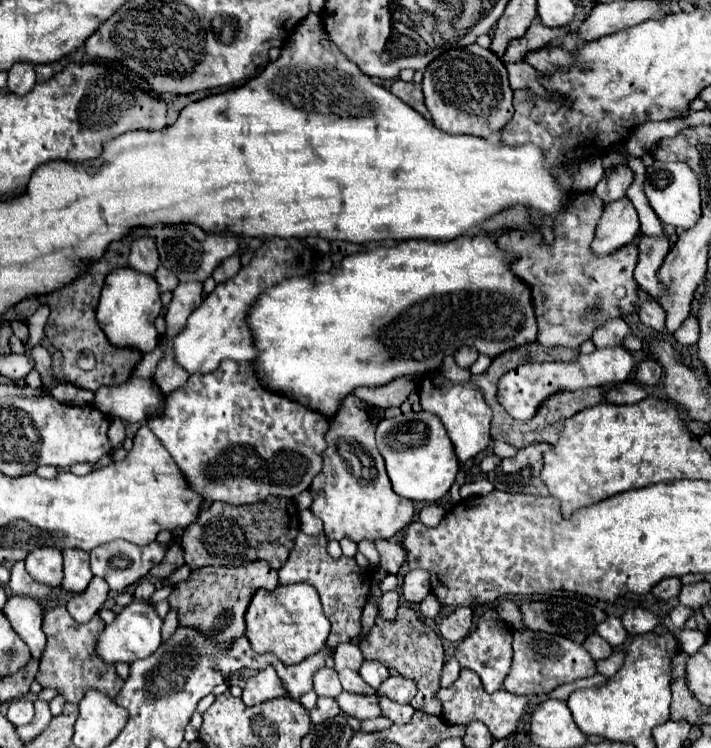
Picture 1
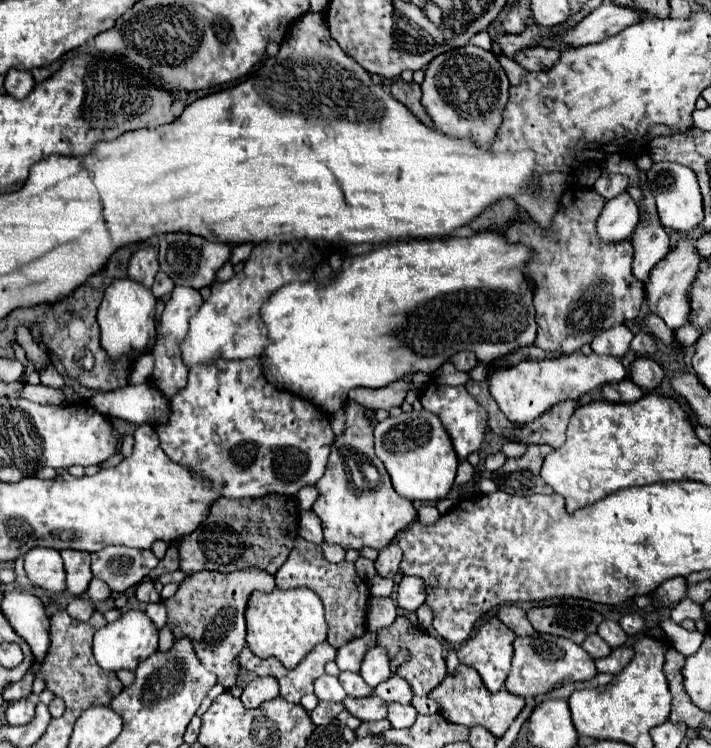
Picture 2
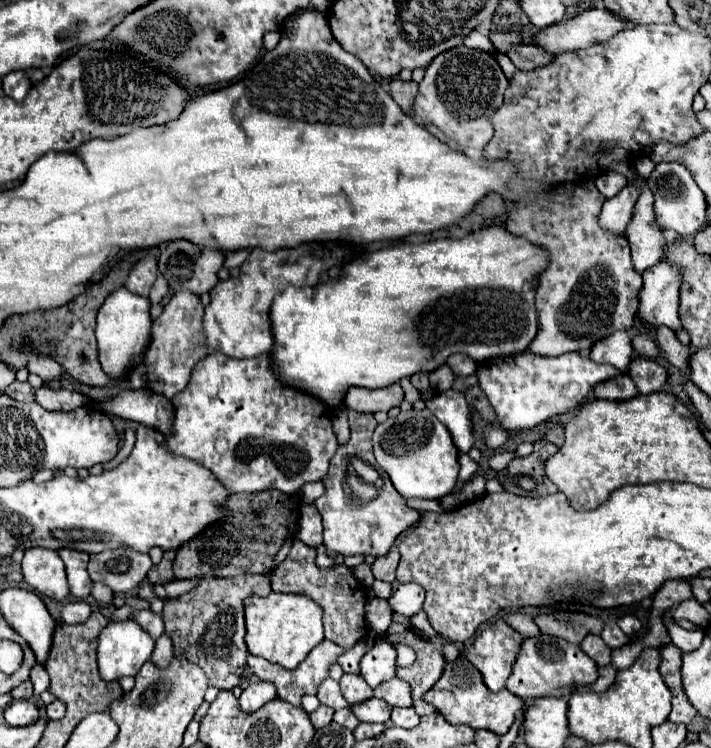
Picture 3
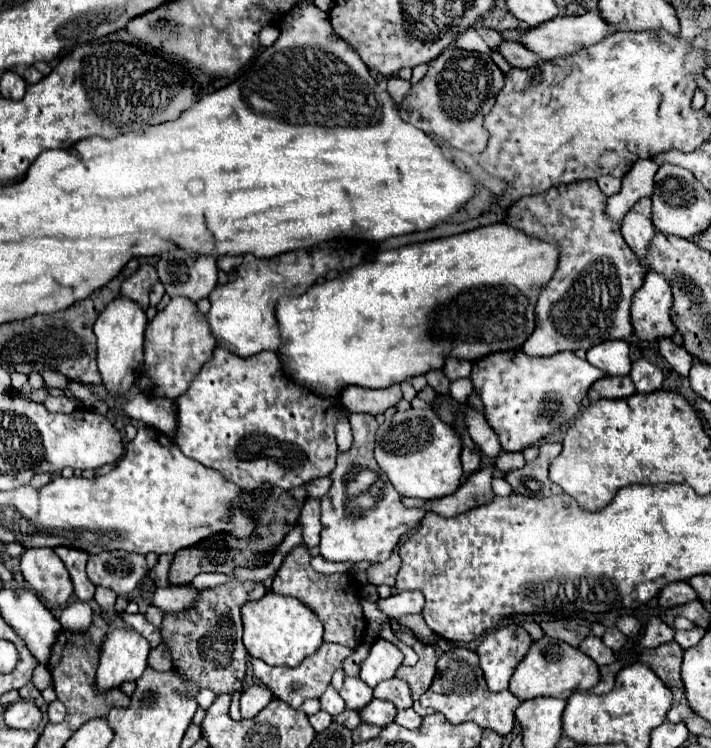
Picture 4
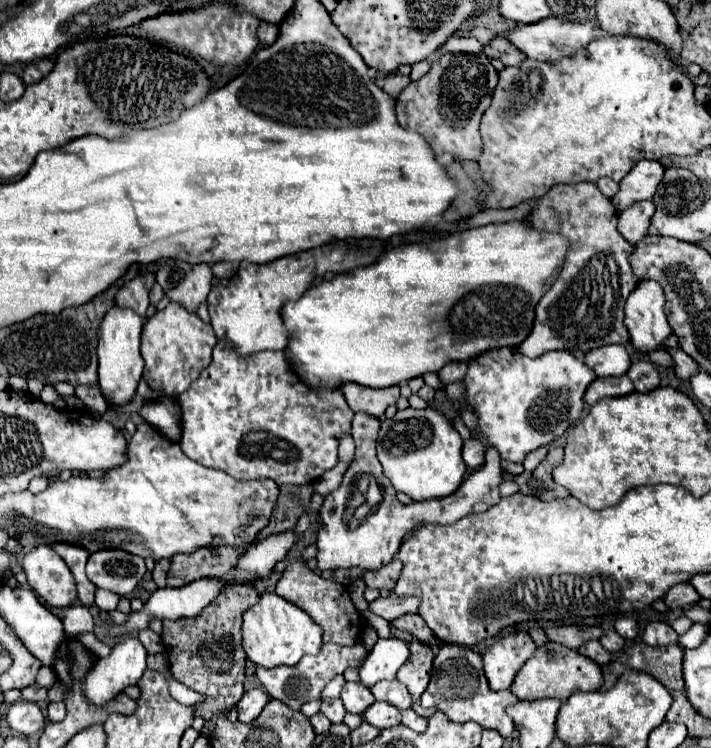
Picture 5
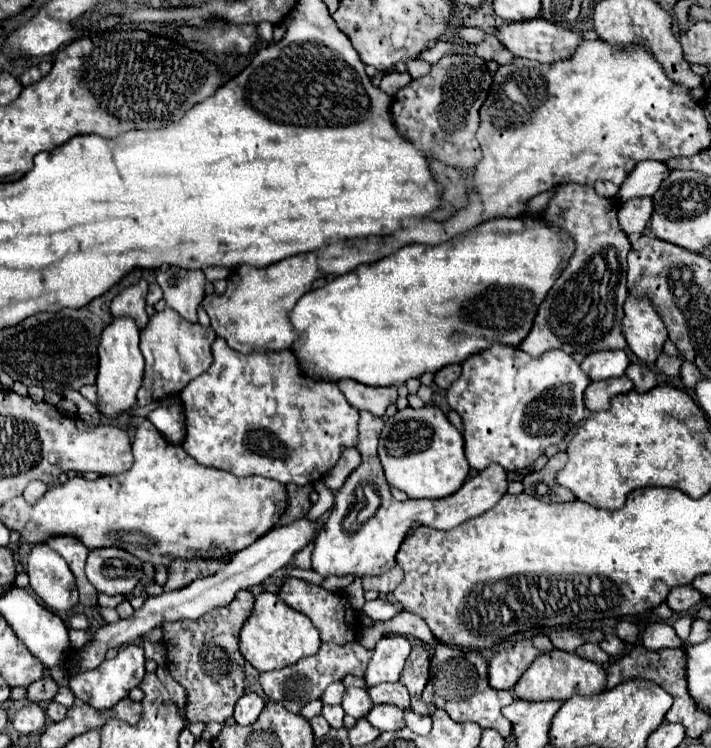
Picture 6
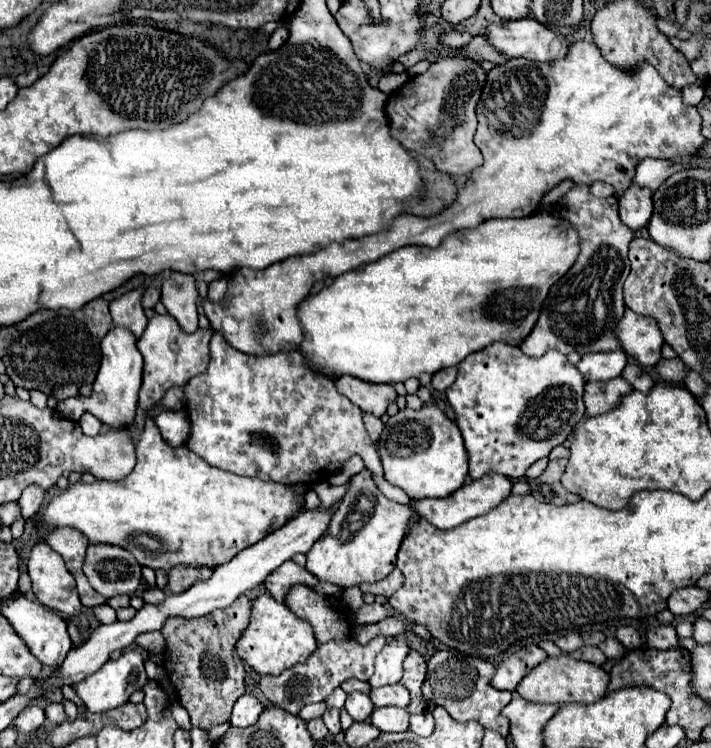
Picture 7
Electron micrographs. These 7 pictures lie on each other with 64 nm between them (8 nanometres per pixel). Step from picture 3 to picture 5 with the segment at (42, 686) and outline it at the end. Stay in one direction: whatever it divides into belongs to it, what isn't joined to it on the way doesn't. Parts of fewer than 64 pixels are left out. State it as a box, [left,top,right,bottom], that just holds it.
[36,666,57,688]

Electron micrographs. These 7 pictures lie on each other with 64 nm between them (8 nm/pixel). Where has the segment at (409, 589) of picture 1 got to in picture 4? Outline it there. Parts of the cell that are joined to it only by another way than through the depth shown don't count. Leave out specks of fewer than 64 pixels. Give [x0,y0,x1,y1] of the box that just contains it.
[376,590,424,620]

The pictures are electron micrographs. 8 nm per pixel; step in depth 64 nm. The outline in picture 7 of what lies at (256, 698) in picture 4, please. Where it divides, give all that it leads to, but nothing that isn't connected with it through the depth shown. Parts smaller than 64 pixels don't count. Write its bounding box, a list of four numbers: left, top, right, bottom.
[230,694,262,728]

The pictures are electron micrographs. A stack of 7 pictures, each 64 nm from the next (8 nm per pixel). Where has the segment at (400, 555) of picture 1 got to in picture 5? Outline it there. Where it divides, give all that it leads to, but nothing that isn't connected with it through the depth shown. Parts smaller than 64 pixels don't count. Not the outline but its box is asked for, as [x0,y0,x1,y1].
[364,558,402,590]

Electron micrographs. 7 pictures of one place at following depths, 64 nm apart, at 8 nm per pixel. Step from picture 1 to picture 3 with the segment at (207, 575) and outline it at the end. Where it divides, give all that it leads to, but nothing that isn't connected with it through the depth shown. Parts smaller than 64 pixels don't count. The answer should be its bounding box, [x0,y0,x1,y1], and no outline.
[164,574,270,690]

